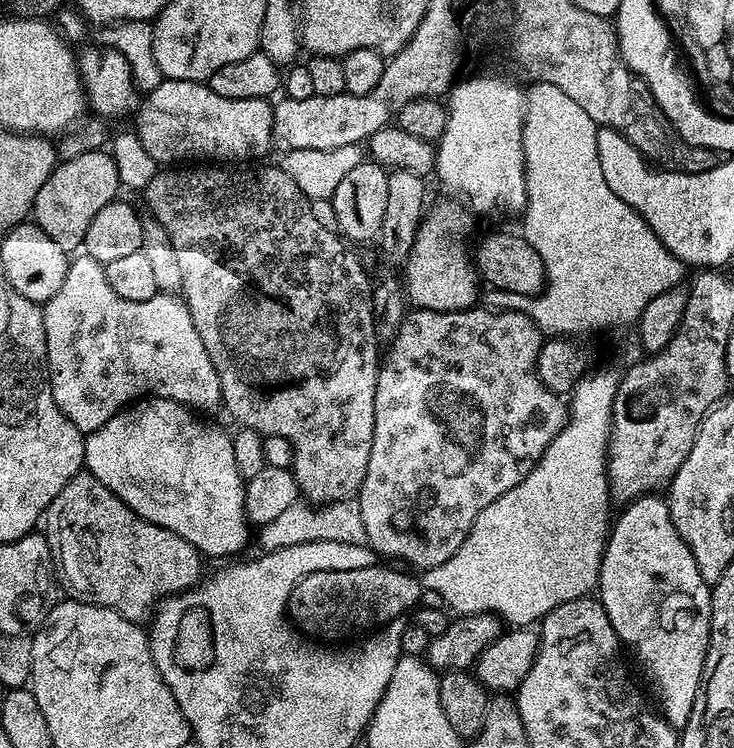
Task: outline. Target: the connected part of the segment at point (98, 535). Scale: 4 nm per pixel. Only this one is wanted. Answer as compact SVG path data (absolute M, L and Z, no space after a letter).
M82 470L77 476L70 478L70 482L66 482L66 486L62 486L62 490L58 490L58 498L54 498L54 502L50 502L50 506L48 507L46 524L47 520L48 529L46 529L46 535L48 545L52 548L59 579L62 581L63 587L64 584L68 587L67 595L77 600L83 600L85 604L97 604L103 608L114 610L118 614L122 614L122 618L126 618L127 620L137 622L147 621L150 613L165 596L175 596L178 592L185 592L187 588L193 588L194 585L200 583L202 577L205 575L203 564L205 561L202 559L201 552L193 544L186 542L186 538L178 538L178 534L174 534L162 526L158 526L154 522L142 518L134 510L130 510L130 506L126 506L126 502L122 502L122 498L118 498L106 486L102 486L102 482L98 482L98 478L94 478L92 473L87 470Z

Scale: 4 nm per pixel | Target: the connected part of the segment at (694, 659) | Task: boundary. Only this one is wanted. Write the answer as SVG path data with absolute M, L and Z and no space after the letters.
M649 494L639 496L637 500L630 500L623 505L620 517L615 517L608 533L608 543L604 546L604 557L600 563L600 583L598 585L598 599L600 605L606 610L610 622L616 631L616 637L620 639L621 645L628 648L636 655L636 660L640 663L640 668L644 671L644 676L648 679L648 684L652 687L652 692L656 695L659 711L665 720L677 730L683 730L686 722L690 718L690 710L694 710L694 694L698 694L698 686L702 678L702 666L706 662L706 646L708 645L708 635L710 634L710 585L702 578L698 571L698 562L694 562L694 554L690 554L690 546L678 534L674 522L668 513L668 501L663 495Z

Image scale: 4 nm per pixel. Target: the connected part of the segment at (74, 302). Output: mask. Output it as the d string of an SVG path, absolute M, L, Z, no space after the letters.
M83 254L77 256L77 260L75 257L69 263L66 279L63 280L61 288L58 289L58 294L54 294L54 298L50 298L47 304L43 305L46 350L48 351L48 381L52 387L54 402L62 410L62 414L66 414L66 418L70 422L74 422L74 426L78 426L80 432L87 434L97 432L106 422L110 422L110 418L114 418L114 414L119 412L121 408L139 401L141 397L173 400L200 414L208 414L204 412L212 412L216 407L219 409L222 404L220 379L210 362L210 354L206 354L206 346L202 342L202 338L198 338L198 330L194 330L194 318L190 318L190 310L183 299L173 298L168 294L158 294L146 302L126 302L126 298L118 298L118 294L114 294L114 290L110 290L110 284L106 282L103 264L99 264L94 258Z

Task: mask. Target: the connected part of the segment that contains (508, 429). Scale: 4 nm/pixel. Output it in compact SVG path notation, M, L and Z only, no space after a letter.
M487 306L464 308L460 312L435 312L425 308L409 311L400 321L400 327L391 337L392 345L388 353L383 353L382 363L376 373L376 393L374 394L374 438L370 446L370 462L366 462L366 478L358 493L358 503L362 514L362 523L366 526L368 544L373 553L384 556L401 556L408 564L419 570L433 568L439 554L451 554L462 546L474 518L482 514L490 502L494 502L506 490L518 486L530 470L534 470L540 455L550 446L550 442L564 428L568 419L568 404L557 393L548 389L536 373L536 363L540 354L542 333L527 312L509 312L493 310Z

